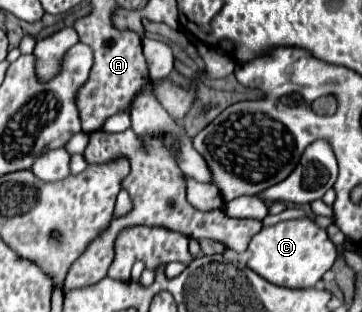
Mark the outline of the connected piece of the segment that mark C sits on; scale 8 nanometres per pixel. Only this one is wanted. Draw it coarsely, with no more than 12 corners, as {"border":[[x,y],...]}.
{"border":[[310,219],[250,241],[248,267],[282,287],[314,287],[338,251]]}

